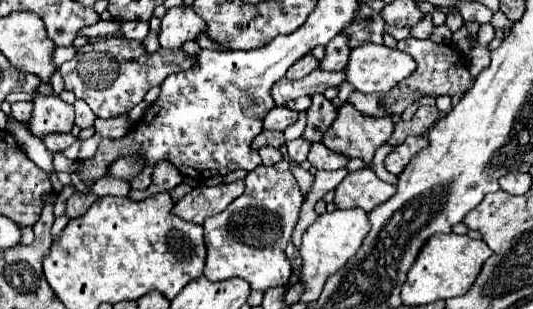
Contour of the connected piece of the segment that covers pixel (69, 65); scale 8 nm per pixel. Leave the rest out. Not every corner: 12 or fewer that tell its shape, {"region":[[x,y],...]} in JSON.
{"region":[[113,36],[59,66],[97,118],[139,104],[195,54]]}

